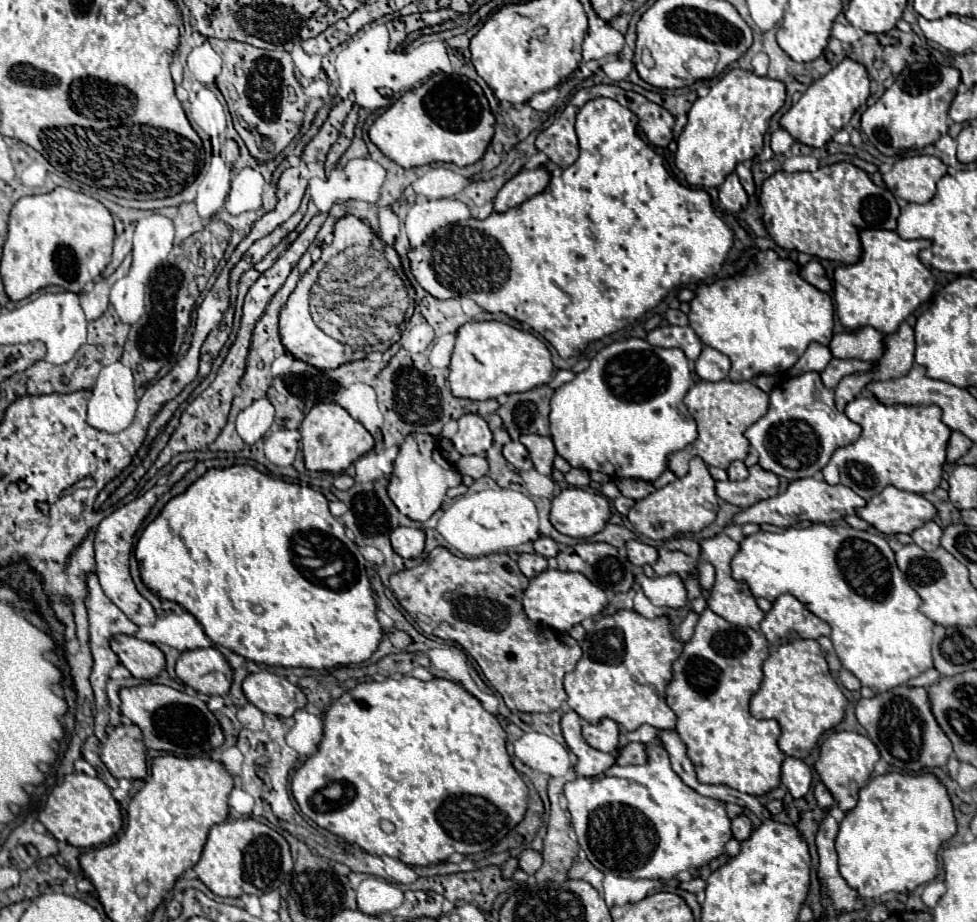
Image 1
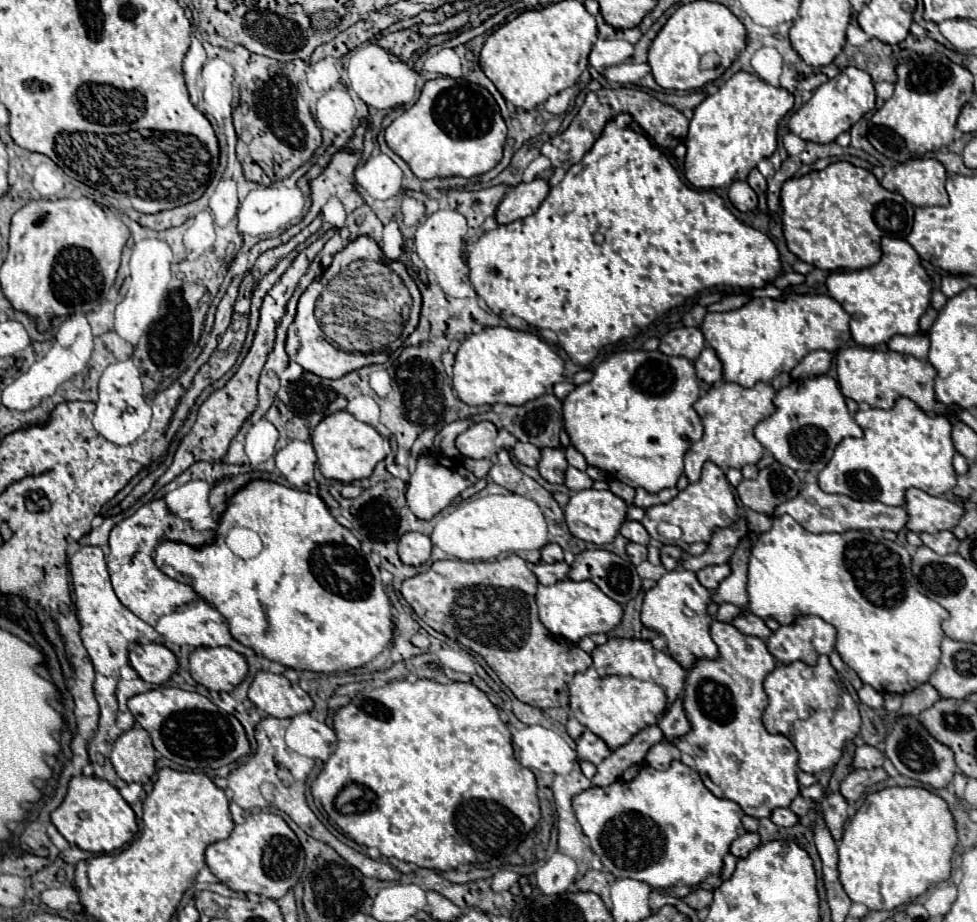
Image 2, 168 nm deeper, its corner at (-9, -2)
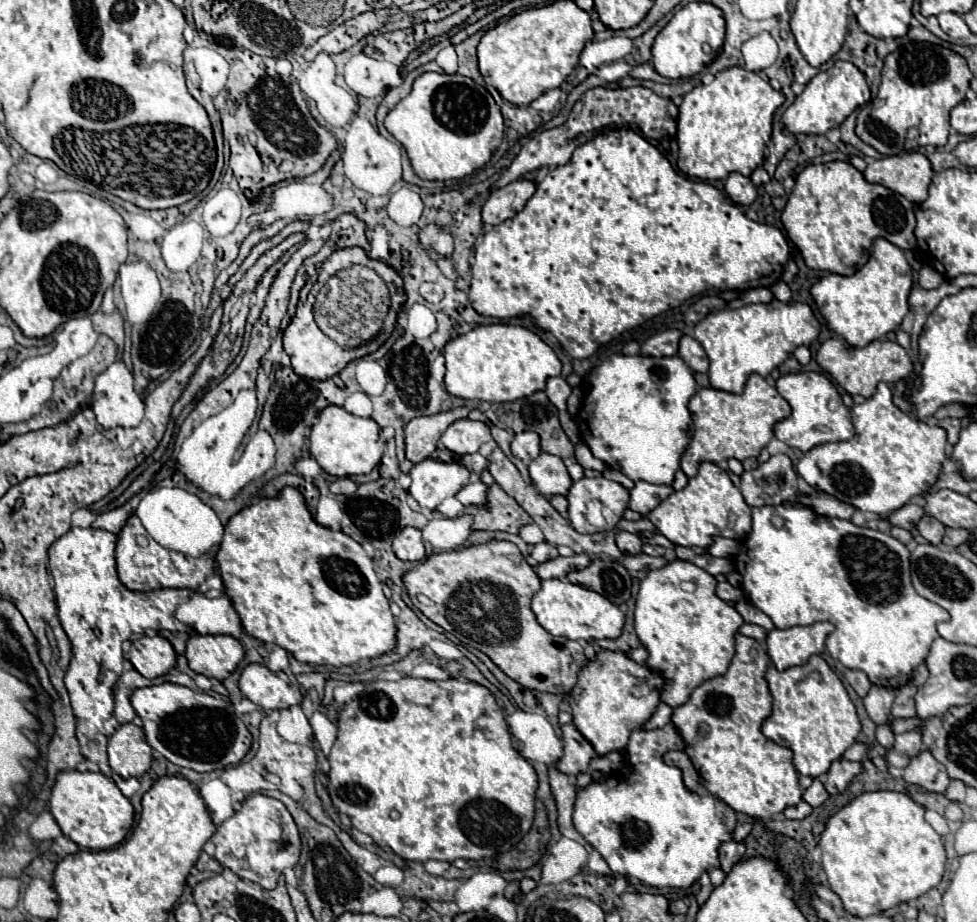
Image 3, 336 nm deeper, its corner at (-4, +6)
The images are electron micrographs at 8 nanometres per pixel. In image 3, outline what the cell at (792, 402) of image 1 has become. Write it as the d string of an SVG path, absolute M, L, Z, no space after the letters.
M798 371L782 375L776 381L778 393L790 403L790 417L774 423L774 435L784 441L788 447L796 447L800 451L810 451L822 443L844 441L854 435L854 427L850 421L850 411L842 405L842 399L834 387L834 383L816 371Z

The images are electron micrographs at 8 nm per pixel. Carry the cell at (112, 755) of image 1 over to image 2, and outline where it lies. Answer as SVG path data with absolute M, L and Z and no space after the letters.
M143 727L125 731L111 751L111 763L119 779L127 783L147 783L155 773L155 749Z

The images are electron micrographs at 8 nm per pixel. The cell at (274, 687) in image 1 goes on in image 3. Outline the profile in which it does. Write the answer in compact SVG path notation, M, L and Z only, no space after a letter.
M252 663L240 675L240 691L264 711L288 709L302 703L302 693L286 673L270 671L266 665Z

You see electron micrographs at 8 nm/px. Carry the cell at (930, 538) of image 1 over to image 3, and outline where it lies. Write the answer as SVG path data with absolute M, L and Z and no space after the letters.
M922 517L916 525L918 533L930 543L930 545L942 545L942 537L944 537L944 525L940 521L936 521L934 517Z

